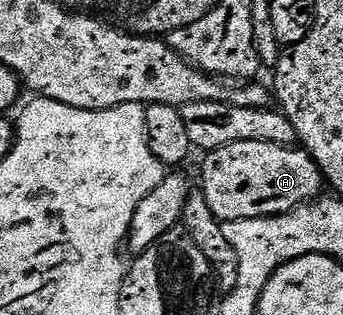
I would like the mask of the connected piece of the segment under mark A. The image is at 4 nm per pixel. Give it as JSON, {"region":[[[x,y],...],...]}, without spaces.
{"region":[[[243,140],[208,151],[204,158],[199,189],[205,195],[207,208],[222,223],[286,214],[323,194],[323,179],[316,160],[296,145]]]}

